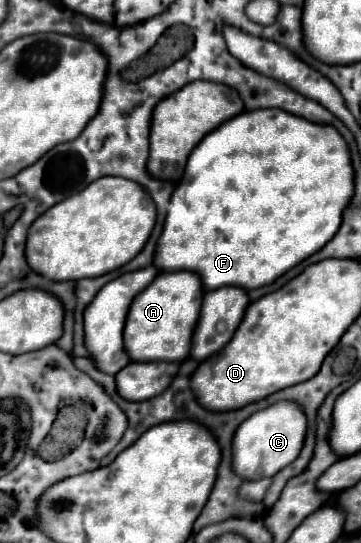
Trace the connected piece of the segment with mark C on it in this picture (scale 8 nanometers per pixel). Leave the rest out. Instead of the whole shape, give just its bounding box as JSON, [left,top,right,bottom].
[233,402,307,480]

